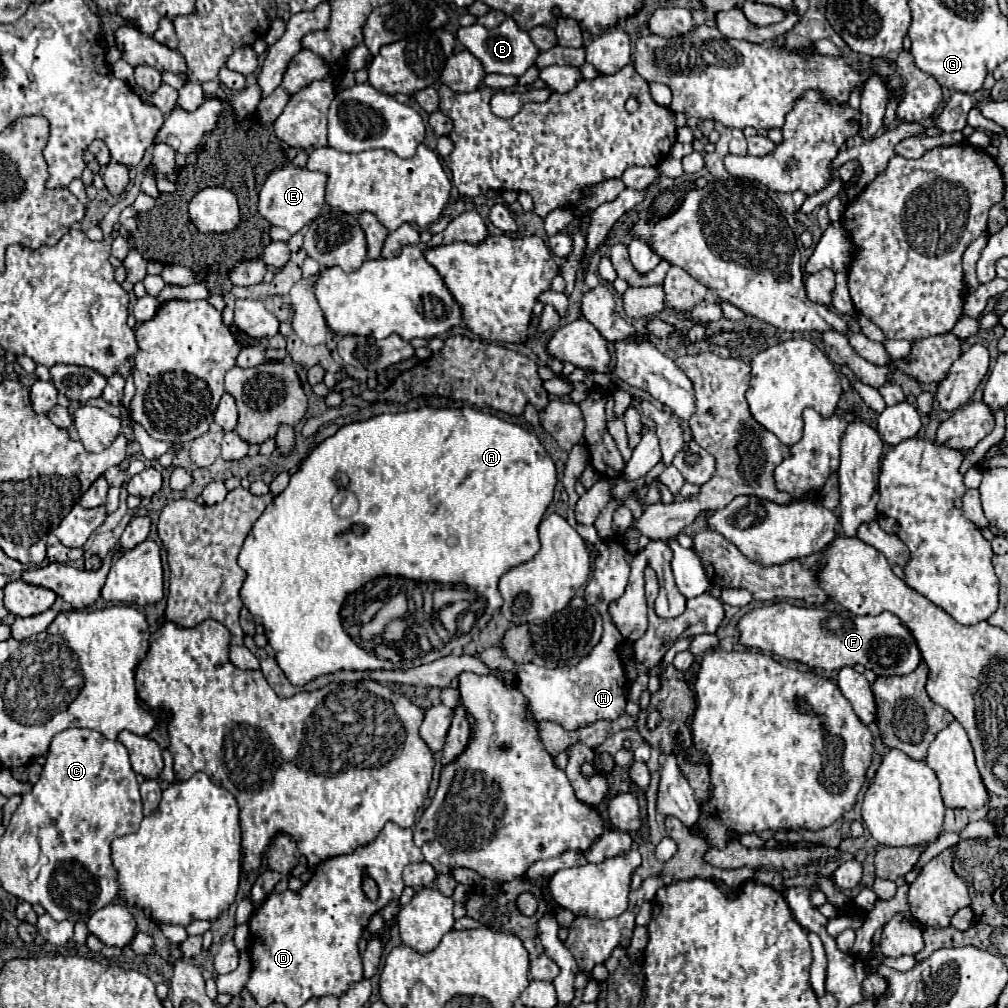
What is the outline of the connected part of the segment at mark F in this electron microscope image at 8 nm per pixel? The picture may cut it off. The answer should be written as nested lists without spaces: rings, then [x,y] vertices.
[[[832,599],[816,607],[796,607],[786,601],[756,607],[738,621],[738,631],[742,645],[806,663],[812,669],[834,671],[860,663],[876,675],[888,677],[912,673],[922,659],[914,637],[892,613],[858,617]]]

